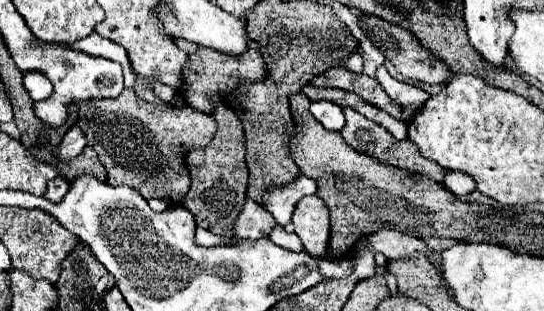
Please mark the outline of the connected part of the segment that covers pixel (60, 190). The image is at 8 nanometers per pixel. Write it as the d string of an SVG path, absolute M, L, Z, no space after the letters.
M55 177L55 179L51 179L51 181L47 183L47 193L45 193L43 197L49 199L51 203L59 203L59 201L65 197L67 189L69 189L67 179L65 179L65 177Z

